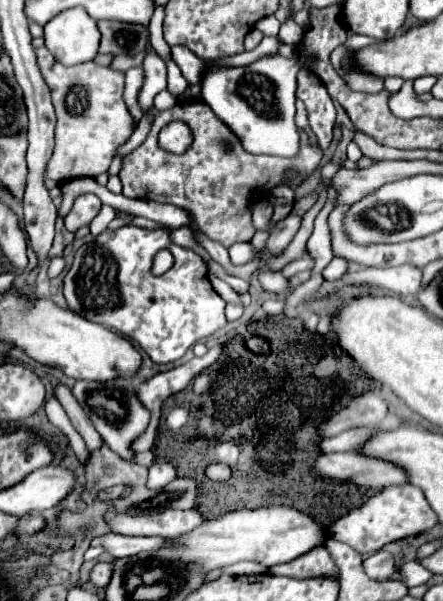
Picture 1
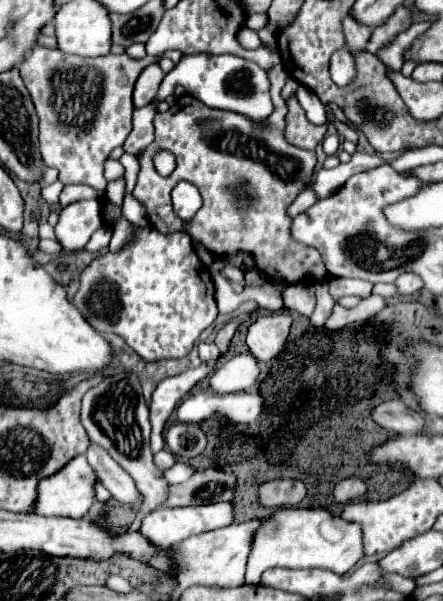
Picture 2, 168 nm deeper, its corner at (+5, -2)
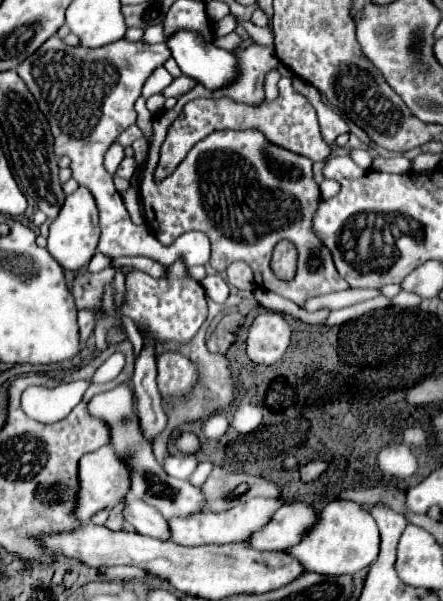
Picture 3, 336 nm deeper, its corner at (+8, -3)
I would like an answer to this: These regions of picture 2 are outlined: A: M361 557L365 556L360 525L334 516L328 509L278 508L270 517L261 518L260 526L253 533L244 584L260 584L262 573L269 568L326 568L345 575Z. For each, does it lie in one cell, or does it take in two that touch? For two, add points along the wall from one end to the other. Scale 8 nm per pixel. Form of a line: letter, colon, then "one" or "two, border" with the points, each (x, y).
A: one

